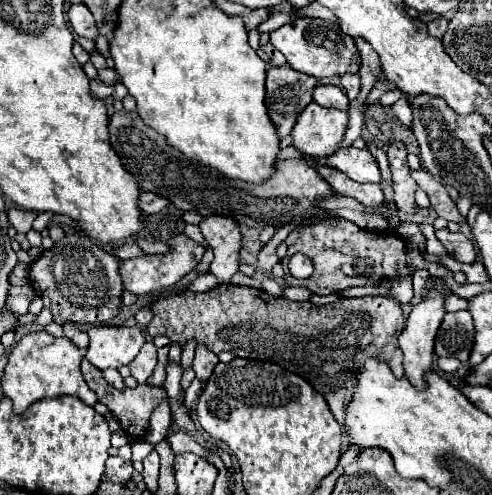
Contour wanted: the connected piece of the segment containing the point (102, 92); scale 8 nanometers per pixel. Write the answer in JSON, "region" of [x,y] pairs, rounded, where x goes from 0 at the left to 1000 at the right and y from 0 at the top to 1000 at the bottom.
{"region":[[[189,160],[189,164],[185,164],[185,188],[189,188],[197,200],[217,200],[222,192],[230,192],[230,176],[209,172],[201,160]]]}

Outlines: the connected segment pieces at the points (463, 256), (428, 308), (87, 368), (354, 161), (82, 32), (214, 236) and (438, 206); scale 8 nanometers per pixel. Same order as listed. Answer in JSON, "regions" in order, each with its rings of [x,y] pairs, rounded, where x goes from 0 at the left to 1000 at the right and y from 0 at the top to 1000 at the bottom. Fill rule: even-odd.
{"regions":[[[[896,463],[884,471],[888,483],[900,491],[900,499],[909,503],[909,515],[937,527],[937,531],[965,531],[965,499],[957,491],[957,483],[949,483],[941,471],[917,471],[913,463]]],[[[872,556],[868,564],[868,596],[860,596],[860,608],[852,616],[843,616],[827,640],[827,657],[819,665],[819,673],[811,677],[811,697],[815,697],[815,709],[823,717],[823,758],[827,766],[852,782],[852,786],[864,786],[864,770],[860,770],[860,754],[876,741],[880,733],[880,685],[884,685],[884,673],[896,657],[896,644],[904,636],[904,600],[917,596],[917,584],[904,576],[900,564],[884,564]]],[[[169,725],[169,733],[165,733],[165,749],[169,749],[169,762],[173,762],[181,786],[189,786],[189,794],[197,798],[197,810],[209,814],[209,818],[217,818],[217,826],[222,826],[222,830],[238,842],[238,851],[246,855],[246,867],[250,867],[266,887],[291,883],[291,879],[299,875],[299,867],[303,867],[303,842],[307,842],[311,826],[327,814],[327,806],[339,802],[339,794],[335,794],[331,786],[303,782],[303,778],[283,778],[278,786],[262,786],[262,782],[258,782],[258,786],[250,786],[250,790],[238,790],[234,782],[226,782],[226,778],[209,766],[205,749],[193,745],[177,725]]],[[[722,297],[689,301],[685,309],[669,313],[661,329],[673,333],[677,341],[689,341],[709,362],[730,366],[730,370],[770,370],[774,366],[770,333],[746,301],[722,301]]],[[[165,6],[144,10],[144,18],[136,22],[136,34],[140,34],[148,67],[157,67],[161,75],[193,79],[201,71],[197,55],[193,55],[193,38],[185,34],[185,22],[173,10],[165,10]]],[[[421,438],[404,451],[404,463],[437,511],[425,547],[445,572],[465,572],[486,539],[490,459],[465,438]]],[[[835,341],[835,358],[868,390],[876,418],[884,422],[884,430],[892,438],[900,438],[909,446],[925,446],[925,451],[945,451],[945,438],[929,426],[929,414],[917,406],[909,382],[892,366],[884,366],[884,358],[876,358],[876,349],[868,349],[860,341],[852,341],[852,345]]]]}

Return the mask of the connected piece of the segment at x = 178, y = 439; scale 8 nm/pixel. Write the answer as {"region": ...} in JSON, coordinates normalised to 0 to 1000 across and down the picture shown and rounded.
{"region":[[[364,871],[364,875],[348,879],[348,883],[343,883],[343,895],[348,895],[348,905],[356,919],[382,913],[415,925],[435,919],[425,909],[409,903],[402,895],[396,895],[392,883],[384,883],[376,871]]]}

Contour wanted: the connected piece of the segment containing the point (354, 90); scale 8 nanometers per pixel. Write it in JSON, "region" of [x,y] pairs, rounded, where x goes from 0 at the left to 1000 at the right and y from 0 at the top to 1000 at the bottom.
{"region":[[[705,147],[705,156],[693,156],[693,172],[697,172],[701,192],[709,196],[709,204],[722,204],[726,192],[730,192],[730,184],[734,184],[734,160],[730,160],[730,152],[709,152]]]}

